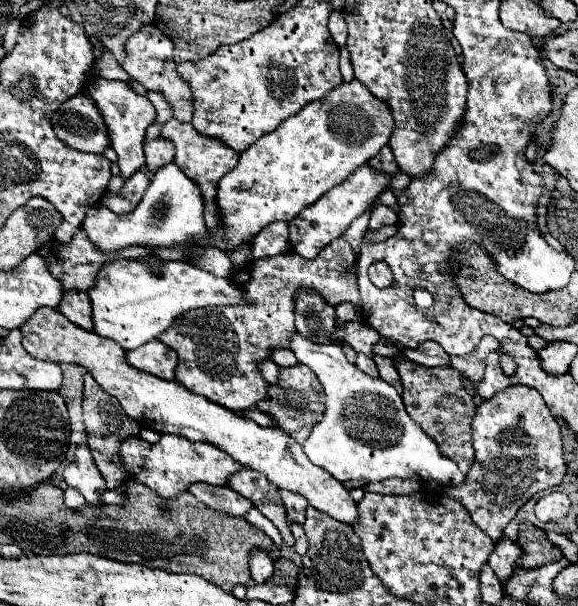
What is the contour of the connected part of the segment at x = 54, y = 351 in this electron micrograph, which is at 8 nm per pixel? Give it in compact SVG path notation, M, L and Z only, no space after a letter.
M42 307L32 315L32 319L28 319L28 323L24 323L24 327L20 327L20 331L22 331L22 345L32 357L52 363L82 365L94 375L94 379L100 383L100 387L106 393L110 393L120 401L124 413L130 419L138 421L140 425L152 427L158 433L174 433L190 441L212 443L222 451L226 451L240 465L262 473L274 487L302 495L308 501L308 505L320 509L322 513L338 521L344 521L348 525L356 523L358 511L350 493L342 487L340 481L336 481L324 469L310 463L302 447L284 429L260 427L252 419L244 419L232 413L230 409L220 407L218 403L212 403L210 399L188 391L176 381L162 381L134 369L126 361L126 351L118 343L112 343L110 339L104 339L94 331L76 327L56 309Z

